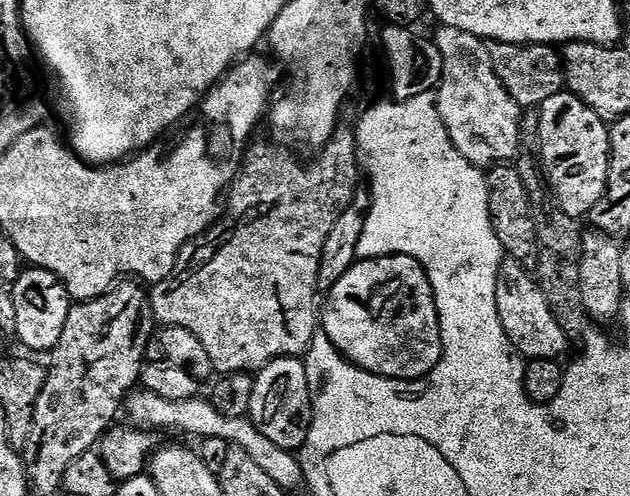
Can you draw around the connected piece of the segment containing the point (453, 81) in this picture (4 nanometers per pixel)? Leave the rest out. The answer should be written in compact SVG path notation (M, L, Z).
M441 25L434 37L434 43L441 54L441 66L438 71L440 87L434 90L436 107L440 113L442 124L458 152L470 164L481 168L493 164L508 164L520 150L520 106L512 99L512 90L498 80L491 60L488 59L488 46L485 39L474 36L470 32L462 32L462 28L450 28Z

